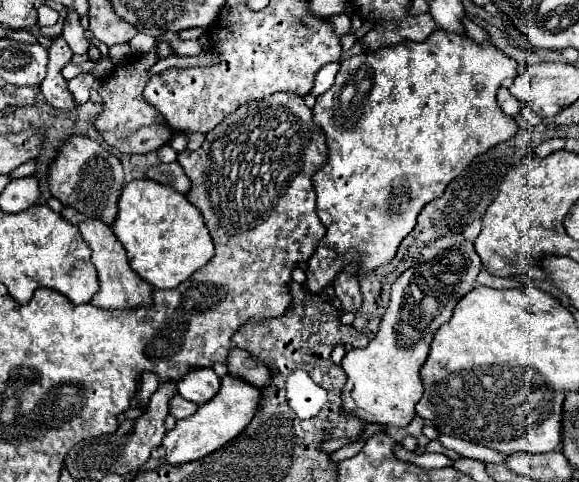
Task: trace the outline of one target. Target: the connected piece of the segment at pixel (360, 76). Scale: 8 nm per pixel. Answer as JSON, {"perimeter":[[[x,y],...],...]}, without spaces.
{"perimeter":[[[435,30],[429,34],[429,38],[425,42],[399,42],[393,46],[385,46],[383,50],[375,50],[375,52],[363,52],[357,56],[351,56],[347,60],[341,62],[341,70],[335,78],[335,84],[321,96],[317,96],[315,108],[313,108],[313,116],[315,116],[315,124],[323,128],[325,136],[327,136],[327,148],[329,148],[329,158],[327,164],[313,176],[313,188],[317,194],[317,216],[323,222],[323,226],[327,228],[327,234],[323,236],[323,240],[319,242],[319,246],[315,248],[315,254],[309,260],[309,268],[307,268],[307,282],[305,288],[313,294],[321,292],[325,286],[329,286],[333,282],[333,278],[341,272],[341,268],[347,262],[357,262],[359,264],[359,272],[371,272],[383,264],[387,264],[389,260],[393,260],[397,246],[401,244],[401,240],[413,230],[415,226],[415,218],[417,214],[423,210],[423,206],[435,198],[439,198],[447,184],[461,174],[473,158],[485,154],[491,146],[505,142],[509,138],[515,136],[517,132],[517,124],[511,116],[503,114],[501,108],[497,106],[495,94],[501,88],[503,82],[507,82],[507,78],[515,78],[517,76],[517,62],[513,58],[509,58],[503,50],[495,48],[491,44],[491,40],[485,40],[481,44],[473,42],[471,38],[463,36],[463,34],[453,34],[453,32],[445,32],[445,30]]]}

